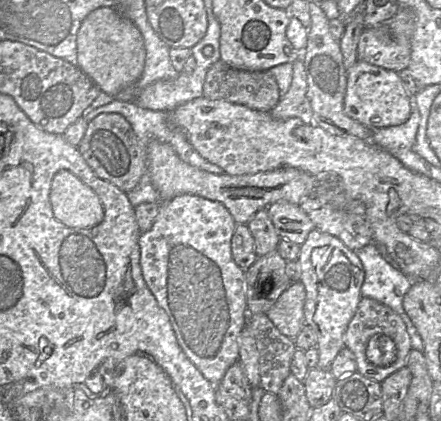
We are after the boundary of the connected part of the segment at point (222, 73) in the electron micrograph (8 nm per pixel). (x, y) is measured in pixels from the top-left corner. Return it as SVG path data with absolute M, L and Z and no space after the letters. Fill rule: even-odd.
M221 59L208 69L203 85L203 97L225 100L257 111L269 112L279 101L277 82L269 71L249 71L229 66Z

